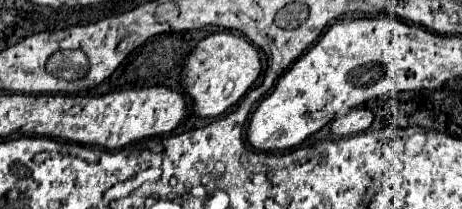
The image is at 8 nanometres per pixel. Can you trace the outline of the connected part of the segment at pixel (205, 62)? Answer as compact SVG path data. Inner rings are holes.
M213 34L203 38L187 56L179 74L183 90L193 100L193 114L215 118L237 104L261 74L261 60L253 44L237 34Z

